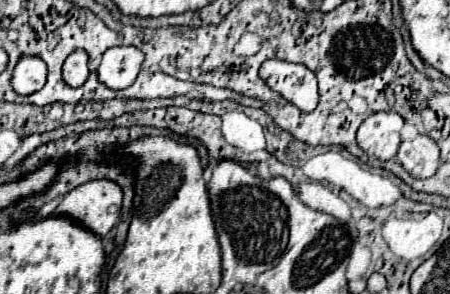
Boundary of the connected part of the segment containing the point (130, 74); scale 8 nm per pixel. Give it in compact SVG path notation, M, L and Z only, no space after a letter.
M116 46L102 54L102 62L98 66L98 80L112 90L124 90L134 84L144 54L134 46Z

